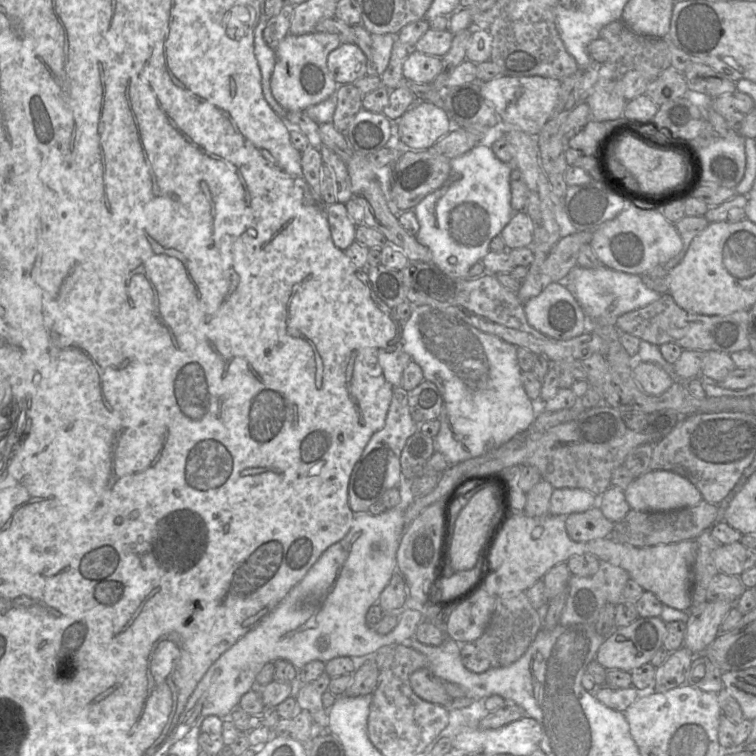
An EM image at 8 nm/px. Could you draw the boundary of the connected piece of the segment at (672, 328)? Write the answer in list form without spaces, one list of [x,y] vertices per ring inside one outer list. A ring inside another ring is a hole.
[[[668,293],[647,306],[622,314],[616,321],[620,332],[657,346],[674,343],[683,350],[718,351],[727,354],[749,349],[748,326],[748,310],[727,315],[692,314],[678,306]]]

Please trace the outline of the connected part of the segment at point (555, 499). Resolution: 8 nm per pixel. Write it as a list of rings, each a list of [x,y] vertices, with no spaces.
[[[554,488],[550,497],[549,514],[569,515],[585,512],[596,506],[598,496],[581,488]]]

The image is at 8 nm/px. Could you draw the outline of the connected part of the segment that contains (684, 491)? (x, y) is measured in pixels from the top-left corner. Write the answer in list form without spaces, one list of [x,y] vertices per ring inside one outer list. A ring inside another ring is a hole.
[[[649,470],[625,489],[632,510],[664,512],[693,507],[703,500],[697,487],[674,472]]]

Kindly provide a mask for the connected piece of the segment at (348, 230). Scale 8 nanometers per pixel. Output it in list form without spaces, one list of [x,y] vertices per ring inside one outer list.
[[[343,203],[327,205],[326,215],[334,245],[344,252],[356,240],[357,226]]]

